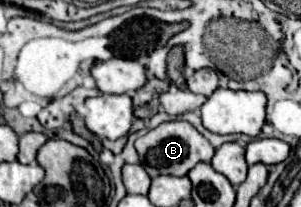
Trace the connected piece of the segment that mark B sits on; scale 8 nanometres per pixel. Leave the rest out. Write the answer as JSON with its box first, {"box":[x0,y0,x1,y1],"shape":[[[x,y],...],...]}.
{"box":[135,121,215,177],"shape":[[[167,121],[167,123],[161,123],[159,127],[151,129],[143,137],[139,137],[135,141],[135,149],[139,153],[139,159],[145,165],[157,169],[163,175],[175,175],[175,177],[187,175],[189,169],[193,169],[201,161],[211,161],[211,157],[215,153],[213,145],[187,121]]]}

